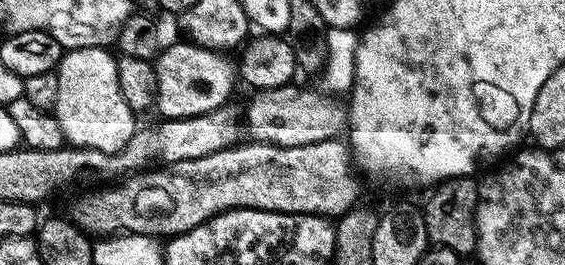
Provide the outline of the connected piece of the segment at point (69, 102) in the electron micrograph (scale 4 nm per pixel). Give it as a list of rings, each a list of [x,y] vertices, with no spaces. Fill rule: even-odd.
[[[91,47],[90,49],[65,50],[60,56],[60,65],[56,68],[58,77],[58,101],[54,108],[54,114],[58,125],[62,125],[62,133],[65,140],[71,146],[96,149],[102,153],[114,153],[130,141],[130,137],[138,130],[137,116],[126,105],[122,98],[122,89],[118,85],[118,59],[111,50],[103,47]]]

